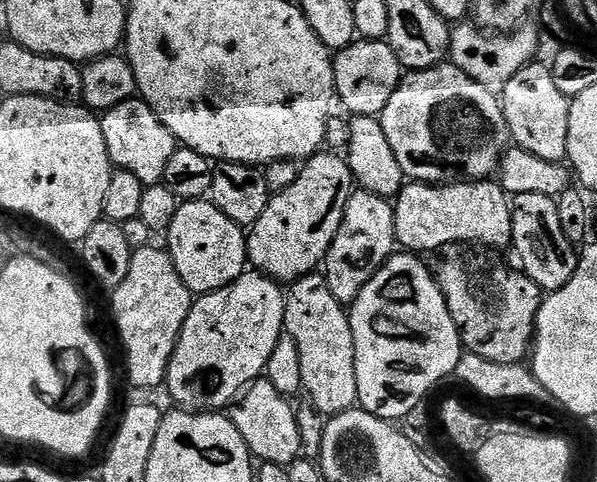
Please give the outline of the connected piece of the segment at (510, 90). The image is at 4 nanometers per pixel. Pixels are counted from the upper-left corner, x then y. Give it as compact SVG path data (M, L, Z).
M533 62L518 71L500 96L500 105L504 108L508 135L515 147L534 154L534 158L546 158L546 162L564 164L567 161L566 130L570 130L570 99L558 90L547 63Z

